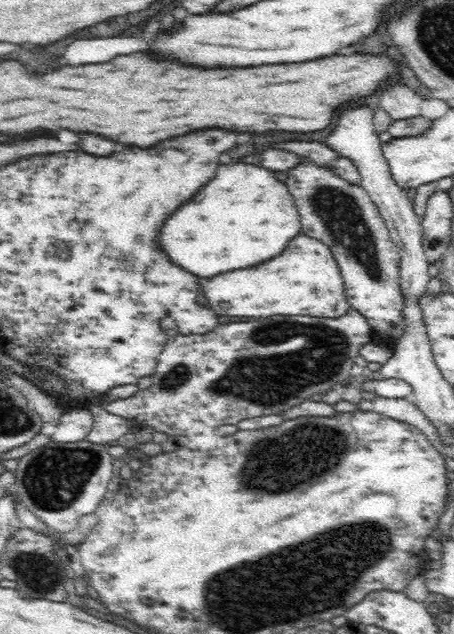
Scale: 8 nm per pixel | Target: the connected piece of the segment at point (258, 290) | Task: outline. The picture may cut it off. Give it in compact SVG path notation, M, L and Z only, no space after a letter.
M303 233L291 236L280 252L267 260L219 275L203 276L201 287L207 306L223 317L304 315L339 319L350 309L331 250Z

